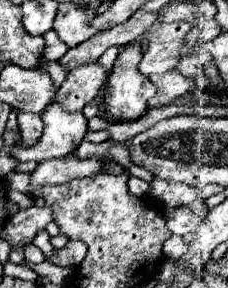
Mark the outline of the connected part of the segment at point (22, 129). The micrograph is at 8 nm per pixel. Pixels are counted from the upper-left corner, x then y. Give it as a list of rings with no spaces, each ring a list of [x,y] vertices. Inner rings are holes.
[[[19,112],[17,116],[19,120],[19,146],[21,148],[29,148],[33,144],[37,144],[37,140],[41,138],[41,132],[43,132],[43,120],[41,120],[41,114],[25,114],[25,112]]]

